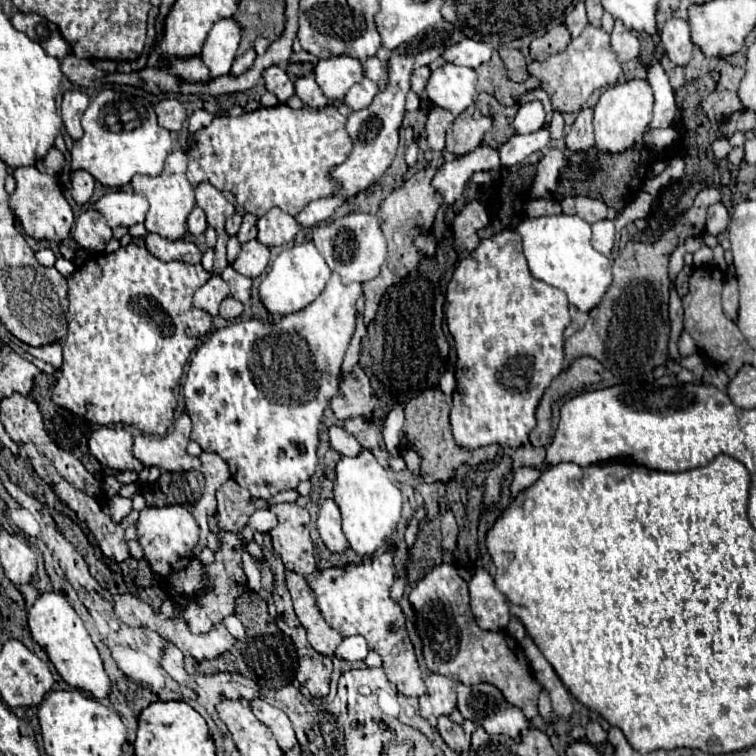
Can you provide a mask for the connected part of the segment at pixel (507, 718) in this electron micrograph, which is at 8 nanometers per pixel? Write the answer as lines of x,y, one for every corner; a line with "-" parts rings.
458,684
456,694
460,714
466,720
486,728
490,734
506,734
514,740
520,740
520,732
530,726
530,720
522,714
522,710
508,704
494,684

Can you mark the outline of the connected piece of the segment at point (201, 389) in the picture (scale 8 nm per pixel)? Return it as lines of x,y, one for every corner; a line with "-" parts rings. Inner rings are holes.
334,272
332,278
328,280
326,288
322,290
322,294
302,312
294,312
284,316
278,324
262,324
258,320
242,320
236,324
228,324
226,328
216,330
194,354
194,360
190,362
190,370
186,374
186,382
184,382
184,402
186,402
186,412
192,418
192,434
190,440
194,440
196,444
200,444
200,448
204,452
216,452
220,454
226,464
230,466
232,478
246,488
252,496
256,498
272,498
274,494
288,490
288,488
296,488
298,482
302,480
310,480
310,476
316,470
318,464
318,456
316,456
316,448
318,448
318,428
320,428
320,418
324,414
324,408
328,406
328,402
332,400
332,396
338,394
338,372
344,360
344,352
350,344
350,338
354,334
356,328
356,300
362,294
362,286
358,282
352,284
342,284
340,276

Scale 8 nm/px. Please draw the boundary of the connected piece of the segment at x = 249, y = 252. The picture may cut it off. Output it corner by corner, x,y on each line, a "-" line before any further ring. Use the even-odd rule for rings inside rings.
250,240
250,242
242,244
242,250
240,250
238,258
232,262
232,266
240,274
244,274
248,278
256,278
266,270
268,260
270,260
270,248
260,244
258,240

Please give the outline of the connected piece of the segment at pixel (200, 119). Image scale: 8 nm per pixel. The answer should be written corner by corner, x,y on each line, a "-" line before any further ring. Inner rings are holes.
196,110
192,116
190,116
190,132
196,132
200,128
204,128
206,124
212,122
212,116
208,116
210,112
206,110

